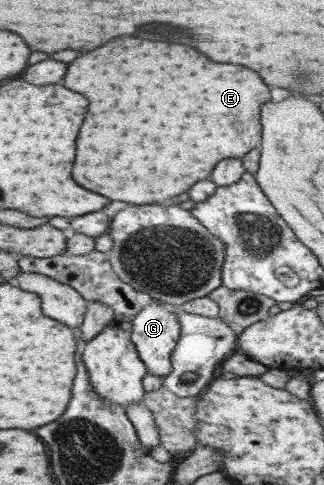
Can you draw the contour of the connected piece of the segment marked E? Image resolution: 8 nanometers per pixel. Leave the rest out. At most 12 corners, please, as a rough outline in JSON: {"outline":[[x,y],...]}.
{"outline":[[116,36],[70,62],[74,182],[171,202],[258,147],[268,86]]}

